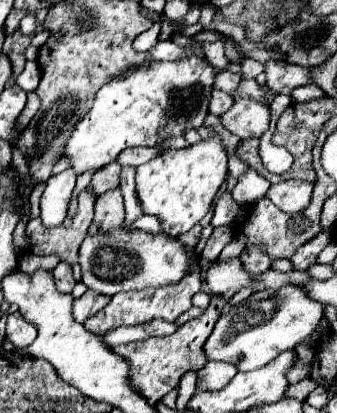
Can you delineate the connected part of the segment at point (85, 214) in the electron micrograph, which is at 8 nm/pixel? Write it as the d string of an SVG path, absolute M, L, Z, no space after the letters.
M90 190L80 192L78 212L72 218L72 224L68 228L54 226L46 230L40 218L30 220L26 226L26 234L32 240L30 252L38 256L56 254L68 264L78 264L78 248L86 236L88 226L92 224L94 202L96 196Z

